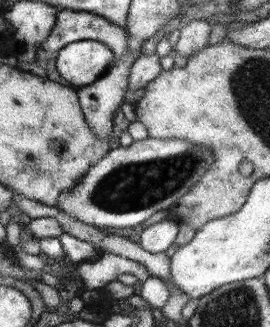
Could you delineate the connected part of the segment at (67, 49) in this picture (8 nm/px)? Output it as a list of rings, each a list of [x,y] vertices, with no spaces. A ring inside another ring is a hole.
[[[82,40],[67,43],[57,51],[55,69],[64,81],[80,88],[102,77],[114,61],[108,46],[94,40]]]

